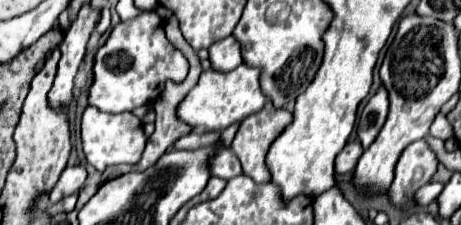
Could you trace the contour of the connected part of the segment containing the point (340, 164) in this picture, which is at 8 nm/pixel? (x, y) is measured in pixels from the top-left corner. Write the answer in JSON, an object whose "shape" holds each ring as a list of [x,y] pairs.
{"shape":[[[349,142],[349,144],[339,152],[339,156],[335,158],[335,172],[337,172],[337,174],[353,172],[361,154],[363,154],[361,144],[359,144],[359,142]]]}

